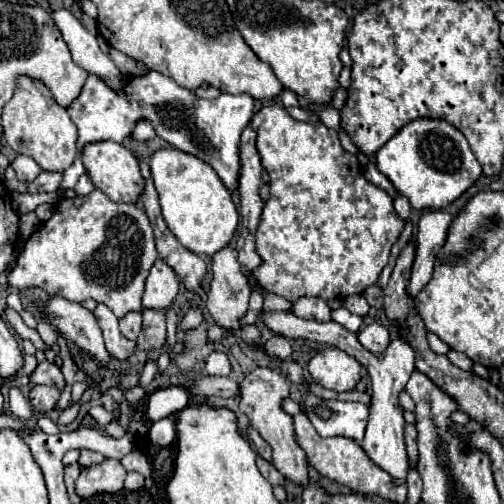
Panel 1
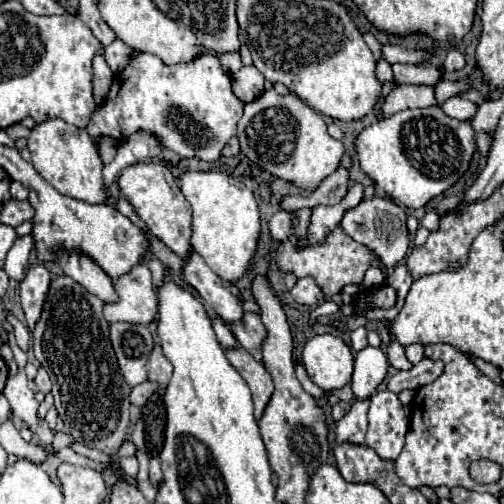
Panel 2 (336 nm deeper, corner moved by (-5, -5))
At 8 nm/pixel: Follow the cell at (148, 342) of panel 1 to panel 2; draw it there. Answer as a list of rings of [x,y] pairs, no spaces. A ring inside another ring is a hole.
[[[155,344],[153,352],[151,352],[151,358],[149,358],[149,380],[151,382],[157,382],[161,386],[161,390],[169,384],[169,378],[173,374],[173,366],[171,362],[165,358],[165,354],[161,352],[161,346]]]

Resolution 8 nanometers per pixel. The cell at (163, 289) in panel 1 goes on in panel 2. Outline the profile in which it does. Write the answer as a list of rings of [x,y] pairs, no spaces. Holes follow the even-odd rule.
[[[139,264],[129,274],[121,276],[115,284],[119,302],[105,304],[103,316],[107,322],[131,322],[131,324],[149,324],[157,316],[159,298],[153,288],[151,270],[147,264]]]

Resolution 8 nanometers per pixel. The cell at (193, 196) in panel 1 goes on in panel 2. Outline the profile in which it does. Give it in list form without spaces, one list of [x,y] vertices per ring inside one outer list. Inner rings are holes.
[[[187,170],[181,178],[181,192],[193,208],[191,246],[201,254],[205,264],[223,280],[235,282],[251,264],[259,236],[259,208],[253,192],[239,180],[223,172]]]

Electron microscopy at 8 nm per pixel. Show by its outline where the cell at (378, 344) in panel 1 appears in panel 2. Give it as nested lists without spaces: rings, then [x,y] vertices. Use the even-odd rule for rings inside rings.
[[[367,346],[355,354],[355,372],[351,378],[351,386],[355,392],[355,398],[363,400],[375,394],[377,386],[383,382],[387,374],[387,356],[381,348]]]

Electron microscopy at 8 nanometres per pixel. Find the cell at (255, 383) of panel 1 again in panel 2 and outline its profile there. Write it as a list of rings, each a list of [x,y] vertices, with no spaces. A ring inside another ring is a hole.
[[[235,348],[229,350],[227,360],[231,362],[231,366],[243,376],[243,380],[249,384],[251,394],[253,394],[253,402],[255,402],[255,420],[259,422],[263,416],[265,406],[269,404],[271,396],[273,396],[273,380],[271,374],[265,370],[265,366],[261,362],[257,362],[249,352],[245,352],[243,348]]]

